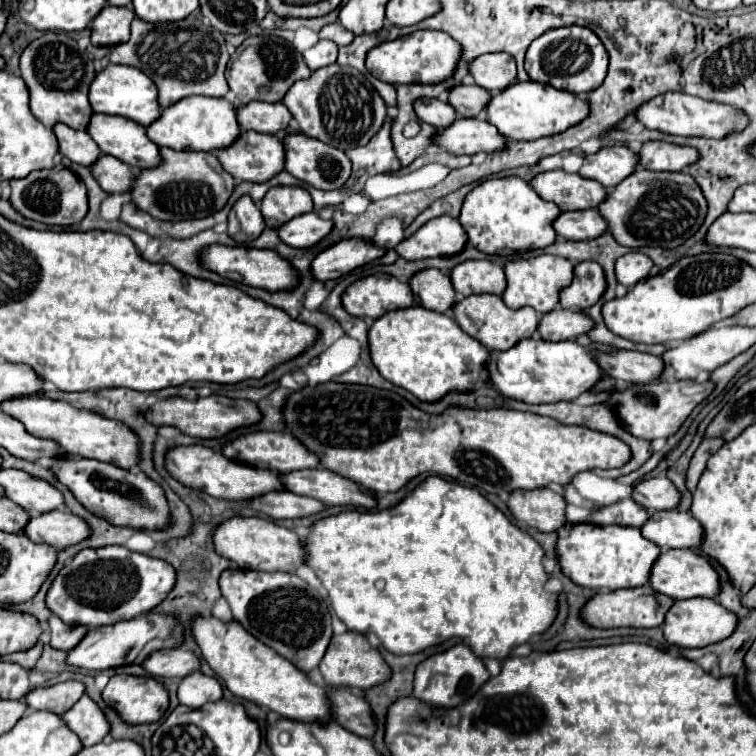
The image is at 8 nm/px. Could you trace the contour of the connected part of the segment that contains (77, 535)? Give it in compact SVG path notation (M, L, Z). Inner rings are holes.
M51 510L41 516L33 516L25 524L23 534L35 544L49 544L61 550L85 540L89 536L89 526L67 510Z

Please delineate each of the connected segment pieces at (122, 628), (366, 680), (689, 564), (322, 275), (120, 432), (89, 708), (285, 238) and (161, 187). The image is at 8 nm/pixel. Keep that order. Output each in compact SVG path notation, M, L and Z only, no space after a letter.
M145 614L129 622L119 622L113 626L89 628L83 640L67 652L67 664L83 670L107 670L117 666L129 666L143 662L151 652L161 648L177 648L183 640L183 626L165 614Z
M345 632L345 634L333 636L329 642L329 648L319 664L319 670L321 670L327 686L351 686L357 690L371 688L389 678L389 666L381 658L379 650L373 648L367 642L367 638L359 632Z
M673 548L667 552L661 552L659 558L655 560L651 574L649 574L649 584L653 586L655 592L665 594L673 600L683 600L683 598L695 598L695 596L709 596L715 598L719 592L719 578L713 566L699 554L695 554L689 548Z
M341 240L323 252L319 252L311 262L311 276L317 282L327 282L333 278L339 278L347 272L351 272L357 266L363 266L379 256L383 256L385 250L379 246L369 244L369 240Z
M17 396L9 402L1 402L1 410L25 424L29 434L57 442L69 456L95 458L127 470L137 466L137 436L121 422L101 418L89 410L77 410L63 400L51 400L45 396Z
M87 694L81 700L77 700L73 708L67 710L61 718L69 726L69 730L73 730L79 736L83 746L99 744L109 734L109 722Z
M309 212L309 214L301 214L301 216L291 218L289 222L281 224L277 228L277 236L281 242L285 242L293 248L311 248L321 238L325 238L331 228L333 228L331 220L323 220L323 218L319 218L319 214Z
M159 148L159 152L161 152L159 162L161 166L141 170L137 178L133 178L131 182L129 194L139 210L151 214L157 220L193 220L205 218L225 206L235 188L235 180L221 168L221 164L211 152L169 150L169 148Z

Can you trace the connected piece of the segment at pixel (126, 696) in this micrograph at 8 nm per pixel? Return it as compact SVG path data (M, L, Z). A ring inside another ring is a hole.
M117 674L109 680L103 700L129 726L157 722L169 706L169 696L161 682L127 674Z

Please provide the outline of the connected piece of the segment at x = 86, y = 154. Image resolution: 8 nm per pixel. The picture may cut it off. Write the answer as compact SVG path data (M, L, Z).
M57 122L53 126L53 132L59 142L59 152L77 164L89 166L101 154L101 150L97 150L97 144L85 130L71 130L69 126L61 126L61 122Z

